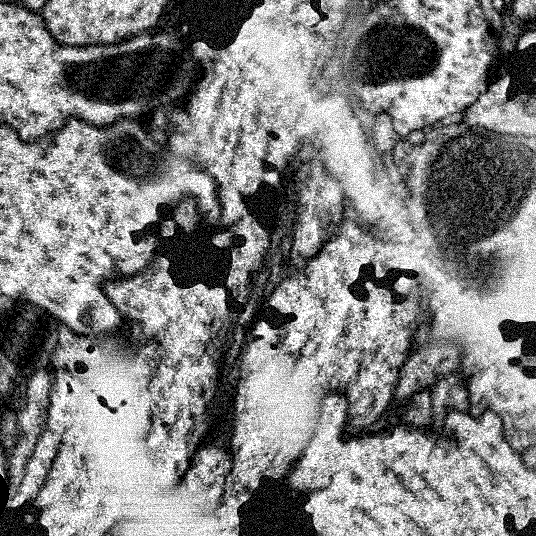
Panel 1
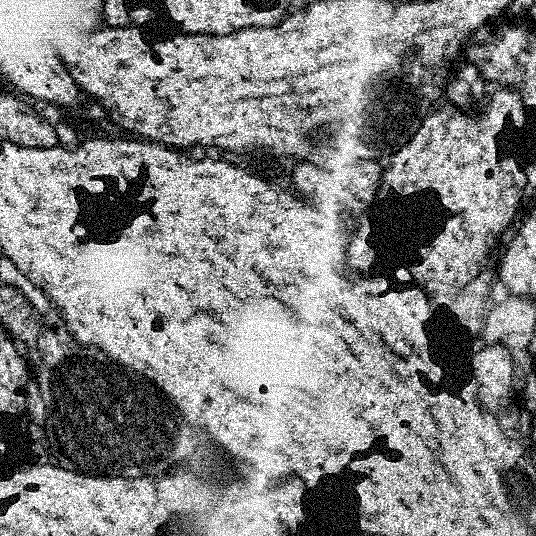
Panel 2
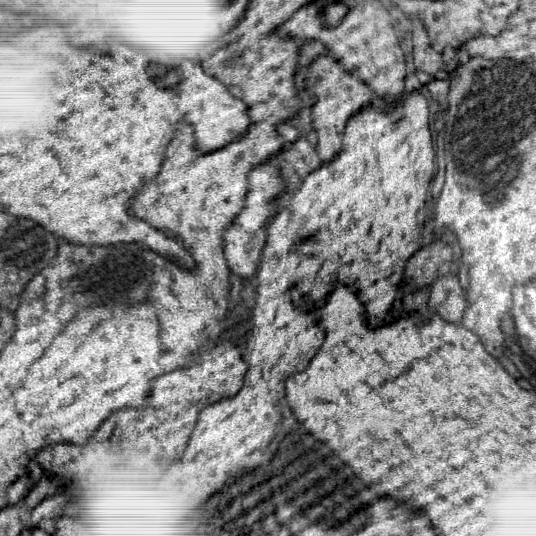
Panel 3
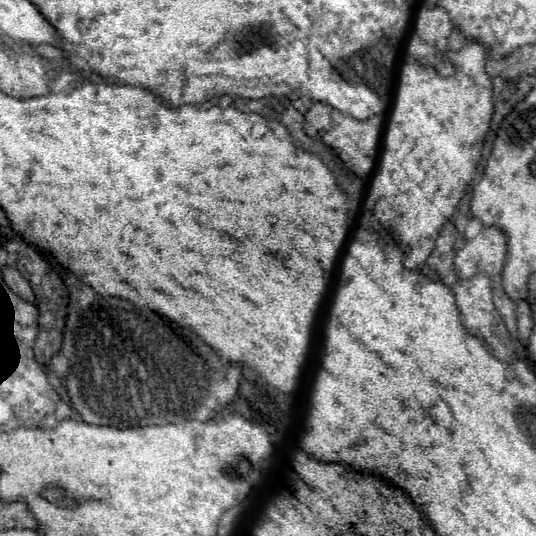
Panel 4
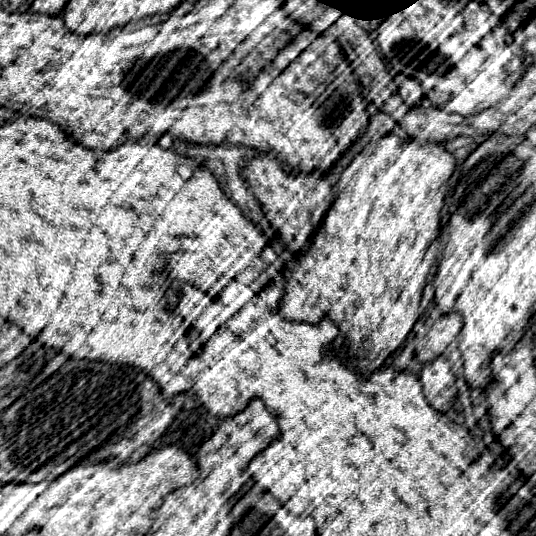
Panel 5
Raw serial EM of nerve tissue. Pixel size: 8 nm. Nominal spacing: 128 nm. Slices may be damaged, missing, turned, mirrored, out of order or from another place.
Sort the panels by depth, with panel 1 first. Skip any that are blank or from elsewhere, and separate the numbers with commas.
1, 3, 5, 4, 2

